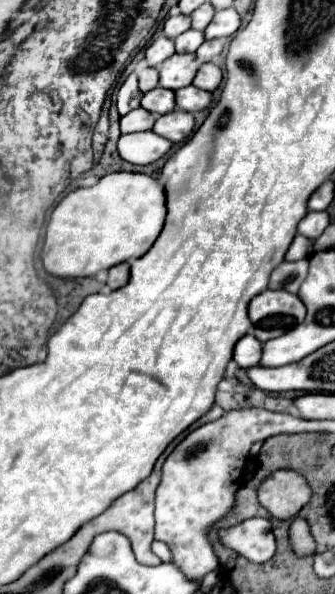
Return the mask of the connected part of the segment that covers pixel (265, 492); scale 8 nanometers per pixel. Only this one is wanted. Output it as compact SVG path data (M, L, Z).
M281 469L269 475L265 483L261 483L259 503L279 519L293 517L311 495L311 487L301 477L301 473L291 469Z

